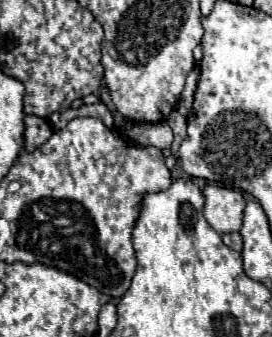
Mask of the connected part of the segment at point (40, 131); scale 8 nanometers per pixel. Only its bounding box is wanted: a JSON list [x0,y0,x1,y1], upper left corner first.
[25,116,53,152]

